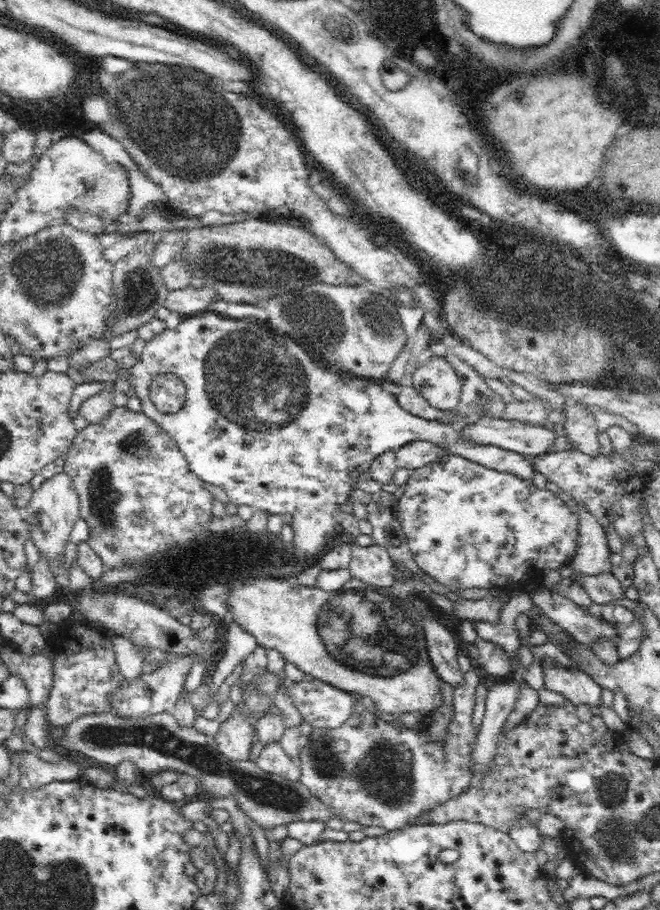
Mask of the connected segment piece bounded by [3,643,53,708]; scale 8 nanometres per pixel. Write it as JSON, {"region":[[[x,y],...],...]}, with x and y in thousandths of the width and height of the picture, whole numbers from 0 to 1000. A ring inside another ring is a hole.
{"region":[[[24,707],[6,710],[5,723],[14,729],[18,740],[33,742],[47,764],[45,778],[64,778],[71,771],[80,755],[80,732],[70,719],[39,721]]]}

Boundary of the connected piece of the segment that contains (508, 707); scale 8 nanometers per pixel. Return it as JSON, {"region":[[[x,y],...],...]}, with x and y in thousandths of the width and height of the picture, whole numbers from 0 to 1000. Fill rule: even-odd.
{"region":[[[795,745],[791,749],[776,746],[738,757],[735,786],[727,796],[723,822],[718,823],[718,832],[724,835],[721,847],[741,842],[752,824],[752,809],[758,800],[767,797],[794,755],[803,755]]]}

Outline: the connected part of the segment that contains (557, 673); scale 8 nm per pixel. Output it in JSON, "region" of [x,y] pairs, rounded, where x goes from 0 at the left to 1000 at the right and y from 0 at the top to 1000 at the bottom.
{"region":[[[852,732],[850,735],[826,738],[826,746],[830,757],[859,763],[873,776],[888,774],[908,777],[912,774],[914,754],[885,736],[861,736]]]}

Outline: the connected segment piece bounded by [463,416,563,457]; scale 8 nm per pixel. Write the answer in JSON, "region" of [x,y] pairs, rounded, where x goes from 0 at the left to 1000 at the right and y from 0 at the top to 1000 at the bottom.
{"region":[[[726,457],[721,465],[702,471],[721,486],[733,486],[780,495],[798,502],[830,498],[839,490],[845,478],[853,476],[848,469],[838,471],[788,462],[742,460]]]}

